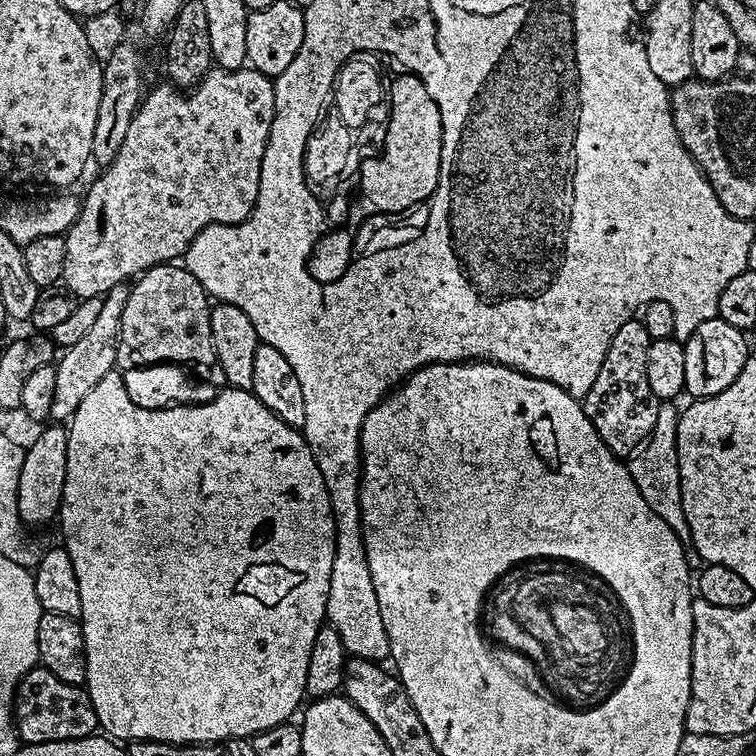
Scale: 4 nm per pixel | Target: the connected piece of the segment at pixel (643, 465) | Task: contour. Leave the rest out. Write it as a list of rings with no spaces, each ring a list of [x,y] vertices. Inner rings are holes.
[[[672,402],[660,404],[658,418],[654,422],[654,430],[648,435],[646,443],[627,461],[628,473],[634,478],[642,498],[646,498],[646,506],[674,530],[674,534],[682,542],[691,541],[690,526],[686,522],[686,514],[682,510],[682,486],[678,470],[678,422],[680,412]]]

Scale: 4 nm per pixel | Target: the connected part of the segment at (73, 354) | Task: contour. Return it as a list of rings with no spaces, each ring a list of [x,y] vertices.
[[[127,283],[114,286],[102,297],[102,310],[97,320],[90,326],[89,332],[78,342],[67,345],[62,355],[55,361],[56,382],[54,389],[54,402],[50,405],[49,417],[56,422],[71,421],[72,415],[82,406],[82,398],[106,378],[116,367],[116,347],[120,341],[120,323],[122,310],[126,310],[126,298],[129,285]]]

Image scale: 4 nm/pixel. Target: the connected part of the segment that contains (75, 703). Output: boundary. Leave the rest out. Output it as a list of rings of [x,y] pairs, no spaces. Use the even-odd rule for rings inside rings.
[[[42,666],[31,668],[21,678],[12,700],[12,718],[21,745],[86,738],[98,728],[94,702],[90,702],[87,687],[62,682],[62,678]]]

